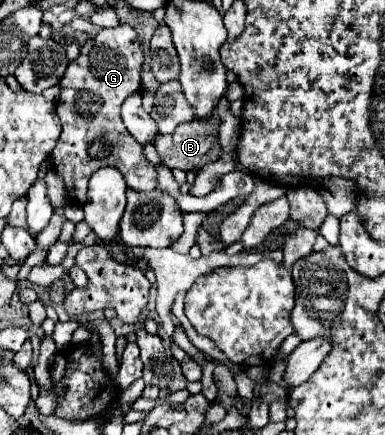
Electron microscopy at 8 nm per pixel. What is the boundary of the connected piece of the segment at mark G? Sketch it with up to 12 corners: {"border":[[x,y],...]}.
{"border":[[131,25],[101,29],[61,79],[51,153],[85,203],[99,167],[127,187],[157,169],[123,129],[145,53]]}

